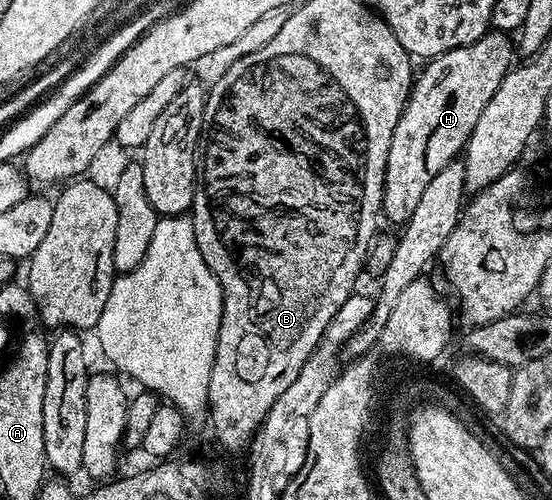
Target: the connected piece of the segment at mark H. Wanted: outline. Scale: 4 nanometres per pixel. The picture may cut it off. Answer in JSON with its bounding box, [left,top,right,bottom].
[381,31,515,227]

